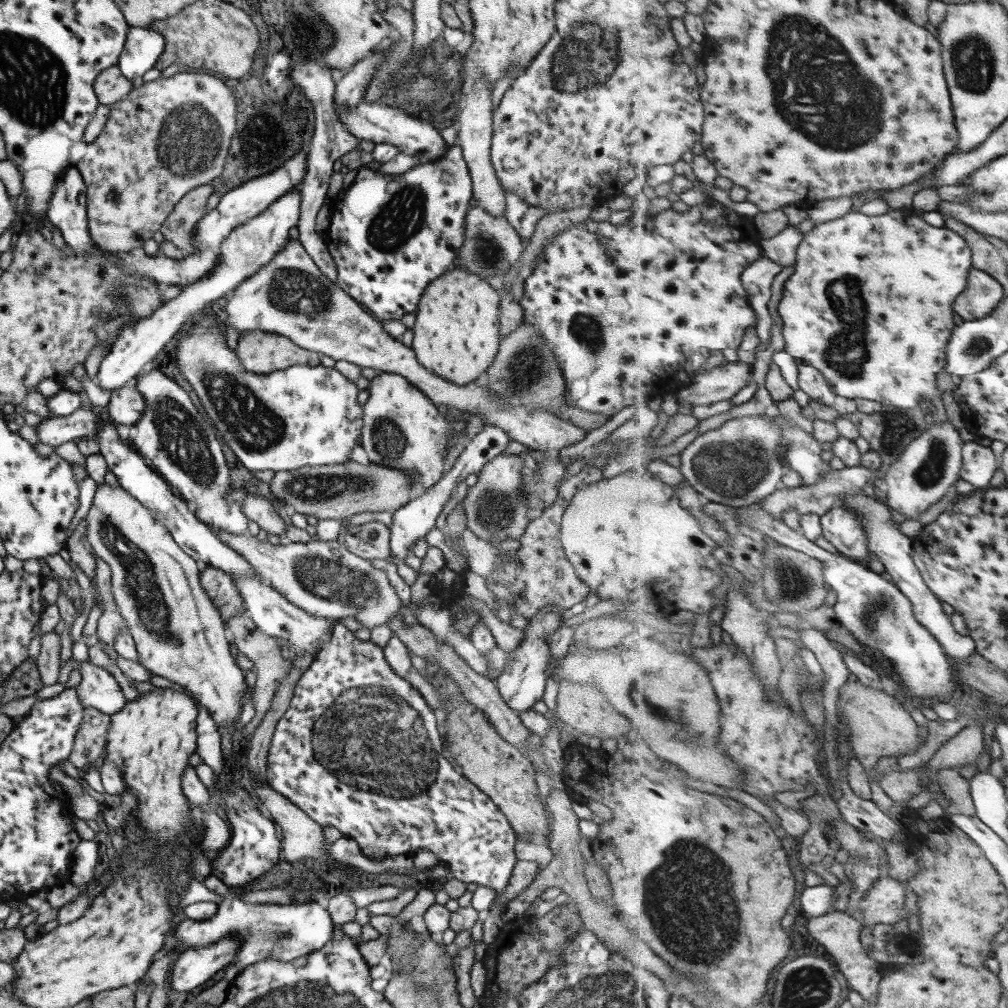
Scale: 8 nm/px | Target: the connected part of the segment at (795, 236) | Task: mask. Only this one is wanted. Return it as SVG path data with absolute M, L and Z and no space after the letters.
M789 225L773 238L764 239L760 244L762 256L781 266L796 264L798 248L803 242L804 234L798 225Z

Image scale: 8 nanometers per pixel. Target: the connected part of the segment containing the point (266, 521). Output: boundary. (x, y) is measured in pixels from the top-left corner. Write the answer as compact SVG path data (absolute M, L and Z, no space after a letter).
M246 491L245 497L240 502L240 508L242 508L243 516L253 520L261 530L283 538L282 534L285 532L283 520L277 515L267 499Z

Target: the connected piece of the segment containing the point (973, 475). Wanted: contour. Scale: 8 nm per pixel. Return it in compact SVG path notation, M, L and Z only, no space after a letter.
M967 435L963 445L963 466L959 477L975 488L983 488L991 484L995 472L1000 469L1000 460L990 447L972 441Z

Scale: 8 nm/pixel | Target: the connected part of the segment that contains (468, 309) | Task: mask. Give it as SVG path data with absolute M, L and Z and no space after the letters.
M450 266L440 277L430 280L421 293L414 312L411 351L417 363L437 377L458 386L480 380L498 352L499 301L496 287L462 268Z

